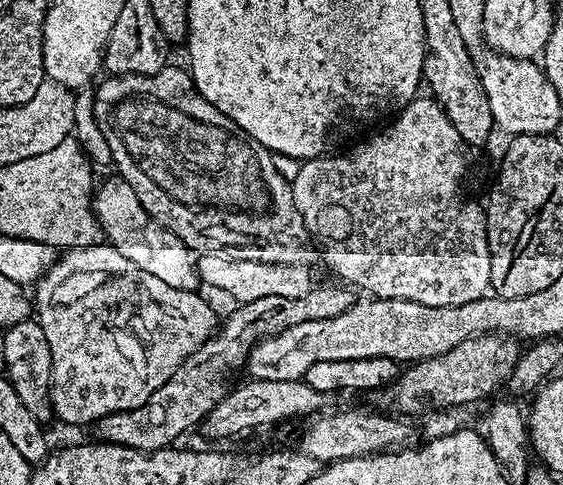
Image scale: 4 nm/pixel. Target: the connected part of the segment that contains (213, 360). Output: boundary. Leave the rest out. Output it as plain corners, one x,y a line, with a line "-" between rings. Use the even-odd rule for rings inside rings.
311,286
302,299
260,297
251,303
235,306
235,311
224,319
209,341
200,349
196,349
196,353
188,356
178,366
176,373
172,373
172,377
168,377
168,381
164,381
164,385
156,389
156,393
152,393
152,397
148,397
144,405
98,420
94,427
98,433
97,438
103,443
114,443
117,447
131,447
147,453
162,451
165,447
177,444
177,439
185,431
190,431
193,427
195,430
206,418
206,414
226,398
231,386
230,378
238,370
241,372
245,368
250,360
250,350
257,343
273,339
274,336
304,321
328,321
328,317
340,317
353,307
356,302
355,292
345,286
339,286

